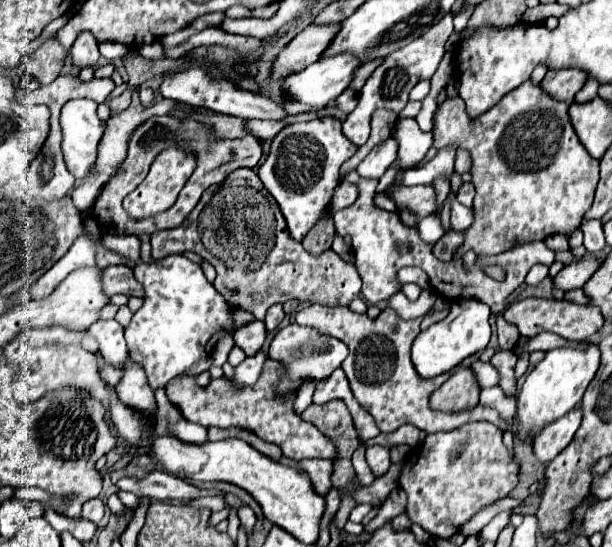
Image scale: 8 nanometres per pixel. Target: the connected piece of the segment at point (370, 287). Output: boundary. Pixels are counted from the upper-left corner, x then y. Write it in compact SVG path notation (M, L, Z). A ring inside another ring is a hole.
M351 171L343 177L345 181L355 183L359 187L359 197L357 201L347 207L347 209L341 209L337 213L333 213L333 221L335 221L335 231L339 235L351 235L353 239L353 251L355 251L355 259L357 259L357 271L363 279L363 289L361 289L361 295L367 303L375 305L379 301L387 301L391 295L395 295L397 291L401 291L401 283L397 279L397 271L401 267L407 267L407 265L415 265L415 267L421 267L427 275L429 275L429 283L431 287L443 295L443 283L451 283L451 285L459 285L461 287L461 295L463 297L471 297L471 299L481 299L481 303L489 305L491 313L497 317L497 333L499 333L499 347L501 349L513 349L519 341L519 331L515 325L509 325L503 317L503 309L507 305L507 297L523 283L527 271L537 265L537 263L543 263L543 265L551 265L553 259L555 259L555 253L543 243L543 241L533 241L533 243L525 243L525 245L517 245L501 255L477 255L477 261L471 269L465 269L463 261L449 261L449 263L443 263L439 261L435 255L433 255L433 243L425 243L419 233L411 227L405 227L399 219L397 213L389 213L389 211L383 211L379 207L373 205L373 197L375 195L375 187L377 187L377 181L375 179L361 179L361 175L357 175L357 171ZM487 265L499 265L507 271L507 279L505 281L493 281L491 277L487 277L481 269L487 267Z

